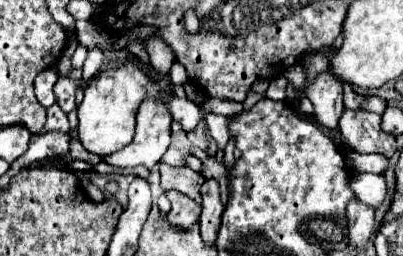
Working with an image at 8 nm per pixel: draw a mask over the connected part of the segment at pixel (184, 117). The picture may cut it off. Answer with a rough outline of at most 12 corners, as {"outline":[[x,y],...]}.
{"outline":[[139,59],[103,69],[77,107],[79,139],[101,157],[135,133],[135,111],[151,95],[183,131],[201,121],[153,79]]}

